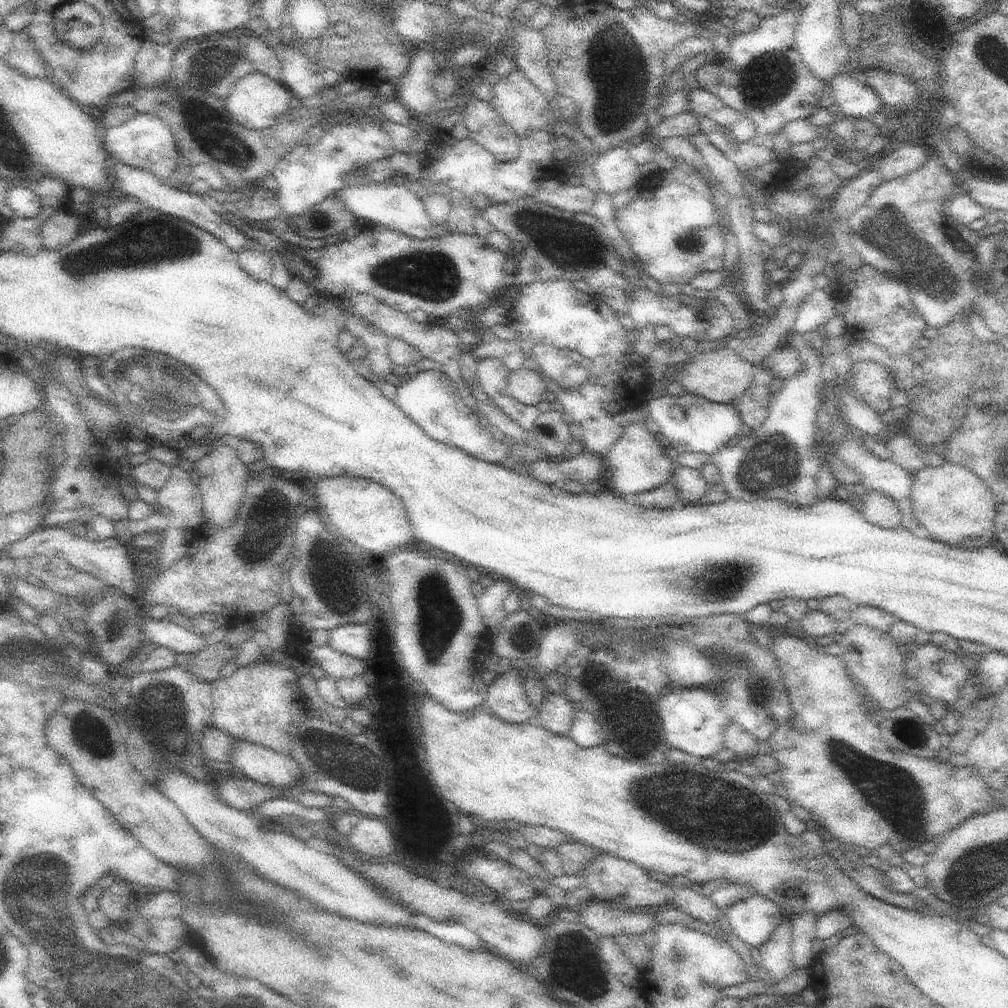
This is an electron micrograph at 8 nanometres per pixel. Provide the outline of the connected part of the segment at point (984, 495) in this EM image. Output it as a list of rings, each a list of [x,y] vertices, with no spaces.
[[[946,460],[942,467],[922,467],[913,478],[911,501],[916,522],[923,526],[928,531],[929,537],[934,540],[967,549],[986,548],[996,543],[995,518],[997,517],[997,508],[993,494],[980,477],[962,465],[952,464]]]

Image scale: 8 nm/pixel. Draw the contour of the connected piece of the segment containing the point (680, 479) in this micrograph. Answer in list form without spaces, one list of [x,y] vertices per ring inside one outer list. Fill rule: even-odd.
[[[676,465],[672,480],[678,489],[682,502],[690,504],[699,505],[711,487],[704,480],[701,471],[680,465]]]

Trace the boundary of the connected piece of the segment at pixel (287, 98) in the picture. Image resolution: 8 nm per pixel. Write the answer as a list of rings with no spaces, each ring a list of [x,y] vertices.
[[[255,70],[248,76],[242,77],[223,102],[228,114],[238,124],[247,129],[264,130],[277,124],[278,119],[281,119],[295,103],[295,97],[285,83]]]

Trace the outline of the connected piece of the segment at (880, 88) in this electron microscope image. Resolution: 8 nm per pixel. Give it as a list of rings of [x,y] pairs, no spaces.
[[[880,67],[868,69],[864,82],[876,91],[888,109],[896,109],[900,114],[915,107],[920,98],[914,82],[898,72]]]

